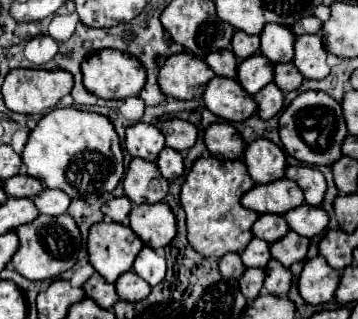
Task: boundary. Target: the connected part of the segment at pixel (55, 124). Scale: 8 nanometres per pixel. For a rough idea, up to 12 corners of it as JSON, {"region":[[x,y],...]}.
{"region":[[54,108],[30,132],[26,174],[94,202],[124,174],[112,122]]}

